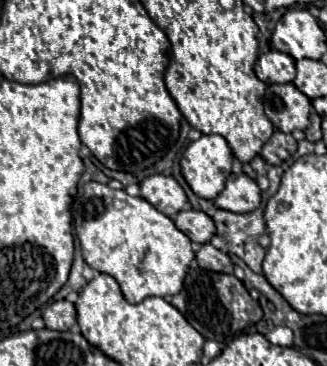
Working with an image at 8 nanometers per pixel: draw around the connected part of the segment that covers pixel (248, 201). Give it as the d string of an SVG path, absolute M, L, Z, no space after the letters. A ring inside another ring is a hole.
M232 174L226 180L226 188L214 198L214 204L216 208L244 214L260 206L260 194L262 192L252 178L248 178L246 174L240 174L240 176Z

